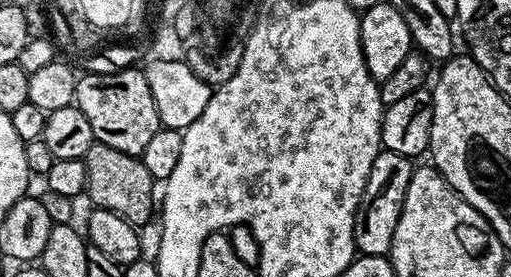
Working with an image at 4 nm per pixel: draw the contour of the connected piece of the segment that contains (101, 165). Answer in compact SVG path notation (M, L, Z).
M95 142L83 158L85 164L85 180L87 181L86 197L91 197L91 206L117 212L125 221L136 228L151 218L151 209L157 206L157 179L149 176L149 168L145 168L142 157L117 152L117 148L109 148L109 144Z

